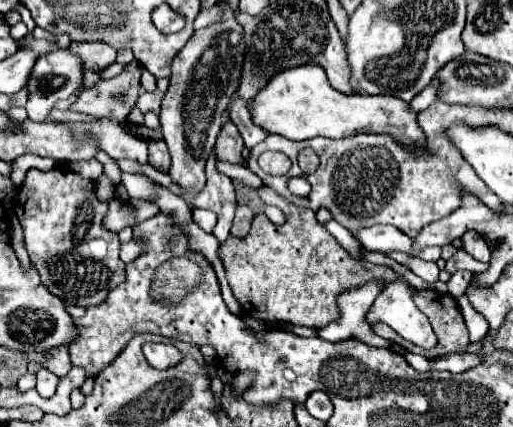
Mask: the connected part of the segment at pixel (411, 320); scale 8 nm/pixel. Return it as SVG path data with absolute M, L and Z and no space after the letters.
M399 276L377 296L367 312L367 322L383 322L417 346L431 349L437 344L437 337L428 318L415 308L413 294L415 288L403 276Z

